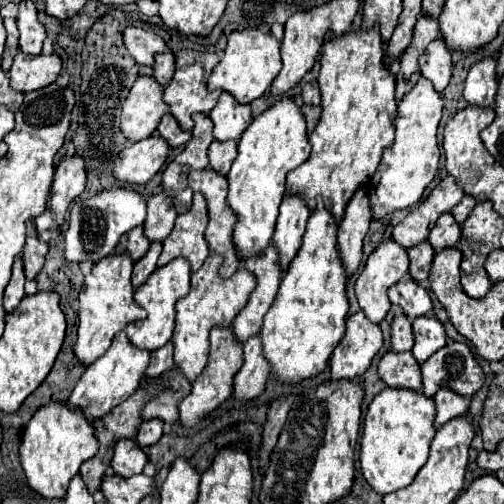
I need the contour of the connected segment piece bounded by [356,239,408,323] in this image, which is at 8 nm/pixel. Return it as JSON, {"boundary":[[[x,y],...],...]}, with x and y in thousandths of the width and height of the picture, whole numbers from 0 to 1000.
{"boundary":[[[762,478],[726,518],[722,538],[706,554],[706,589],[714,613],[738,641],[754,641],[770,613],[770,569],[810,542],[810,502],[786,478]]]}

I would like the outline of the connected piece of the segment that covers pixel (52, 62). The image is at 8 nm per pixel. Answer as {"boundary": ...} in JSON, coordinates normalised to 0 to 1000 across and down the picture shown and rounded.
{"boundary":[[[36,105],[20,137],[20,169],[32,181],[56,185],[107,165],[119,137],[123,117],[111,105],[99,109],[79,105],[75,113],[52,113],[52,105]]]}

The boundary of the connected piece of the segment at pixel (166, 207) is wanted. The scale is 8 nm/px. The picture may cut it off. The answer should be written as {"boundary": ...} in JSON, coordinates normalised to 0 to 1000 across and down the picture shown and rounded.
{"boundary":[[[310,383],[294,391],[294,427],[286,438],[290,470],[298,478],[325,478],[337,466],[349,431],[349,411],[341,407],[341,395],[329,391],[329,383]]]}

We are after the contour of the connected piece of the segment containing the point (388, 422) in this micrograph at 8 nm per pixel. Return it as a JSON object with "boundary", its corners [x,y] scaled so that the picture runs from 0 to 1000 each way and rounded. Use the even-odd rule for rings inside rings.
{"boundary":[[[778,772],[754,776],[730,808],[722,827],[722,859],[714,875],[714,923],[726,954],[754,982],[770,982],[798,966],[810,966],[825,938],[849,911],[861,847],[865,804],[857,788],[821,772]]]}

